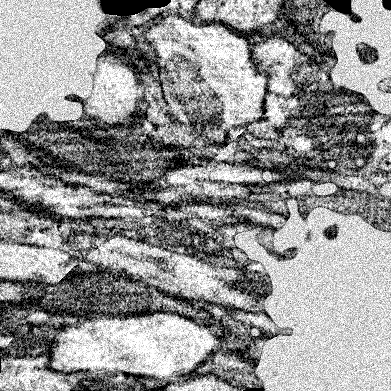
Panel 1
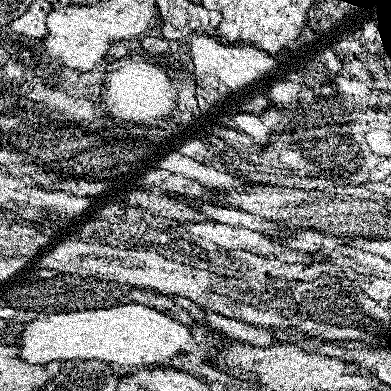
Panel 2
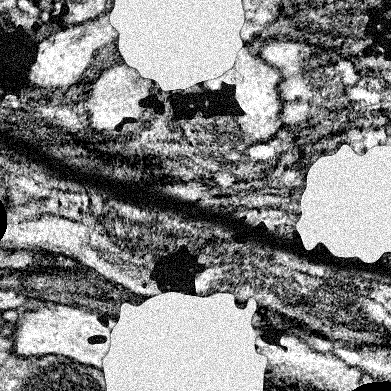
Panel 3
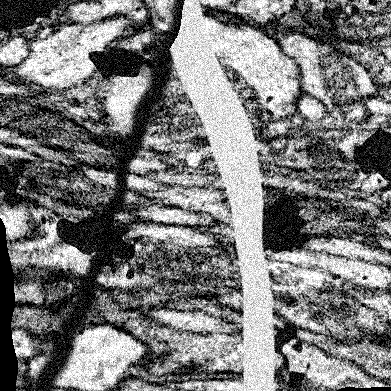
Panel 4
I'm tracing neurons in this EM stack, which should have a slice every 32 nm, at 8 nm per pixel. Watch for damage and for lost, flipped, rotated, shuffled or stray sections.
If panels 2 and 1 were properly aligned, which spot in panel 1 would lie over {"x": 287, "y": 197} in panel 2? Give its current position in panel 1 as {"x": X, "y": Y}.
{"x": 296, "y": 190}

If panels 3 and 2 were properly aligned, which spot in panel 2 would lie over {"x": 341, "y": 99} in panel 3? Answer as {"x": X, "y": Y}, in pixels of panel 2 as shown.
{"x": 334, "y": 92}

